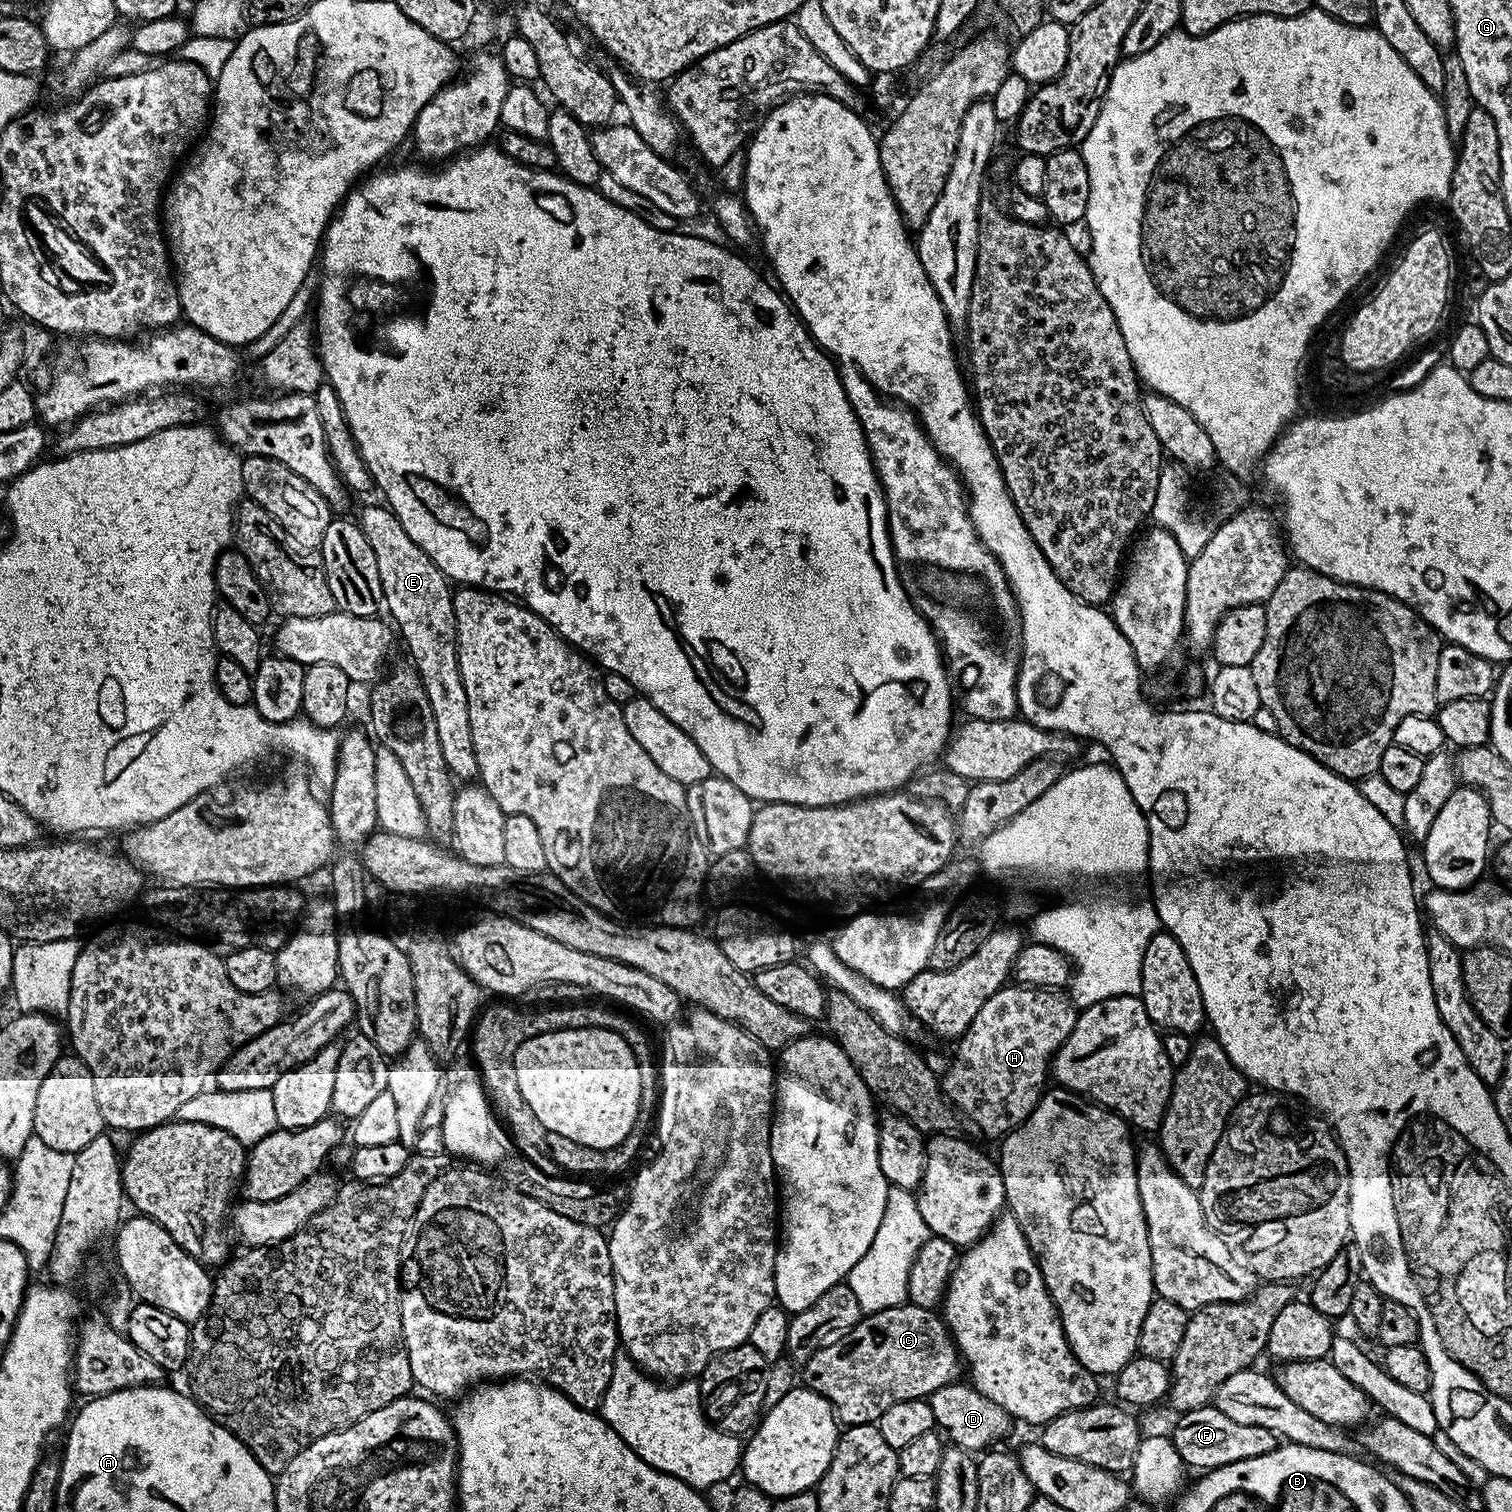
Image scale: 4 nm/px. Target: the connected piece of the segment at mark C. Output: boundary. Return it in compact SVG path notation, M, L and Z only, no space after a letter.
M910 1303L899 1304L881 1312L865 1315L838 1342L830 1342L830 1346L822 1346L814 1358L802 1365L802 1384L826 1398L832 1404L837 1421L841 1425L876 1424L898 1402L907 1400L923 1400L944 1384L951 1384L962 1372L962 1357L956 1351L956 1343L948 1333L943 1319L933 1309L914 1306Z

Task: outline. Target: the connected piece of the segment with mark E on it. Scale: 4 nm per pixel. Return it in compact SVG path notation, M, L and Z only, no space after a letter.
M380 504L366 505L360 512L358 523L362 534L366 534L366 542L370 542L370 550L374 550L374 559L378 561L383 607L386 612L388 608L399 639L400 636L404 639L409 654L416 659L414 667L422 678L426 698L430 698L430 710L434 710L438 742L442 742L442 758L446 758L446 766L453 777L460 779L461 776L464 782L475 781L480 771L474 754L474 734L470 734L470 702L466 702L466 686L462 682L456 649L453 585L444 571L420 549L418 542L406 534L392 509Z

